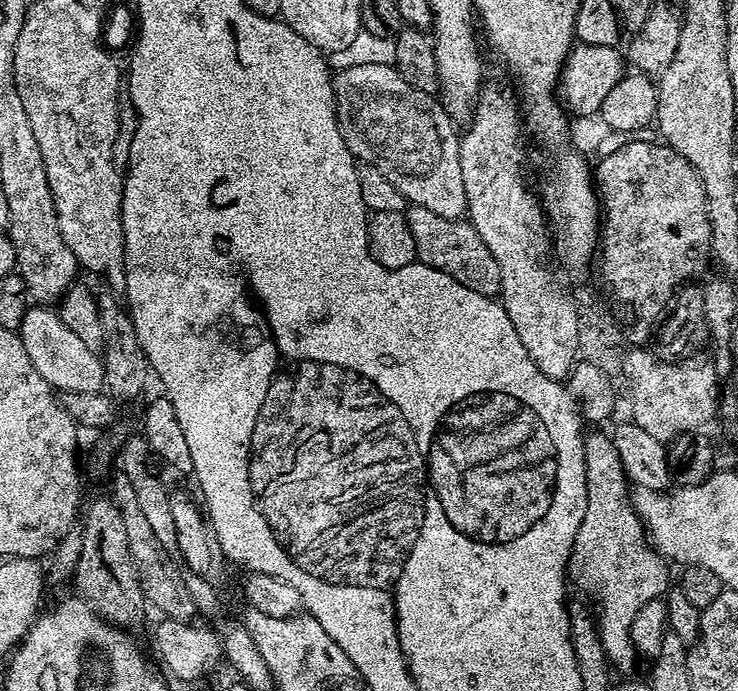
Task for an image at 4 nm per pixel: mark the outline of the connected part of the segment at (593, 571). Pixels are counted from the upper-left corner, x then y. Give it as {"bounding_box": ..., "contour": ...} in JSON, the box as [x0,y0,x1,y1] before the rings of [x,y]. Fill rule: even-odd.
{"bounding_box":[567,431,669,674],"contour":[[[589,431],[584,438],[584,461],[586,462],[586,514],[582,514],[582,522],[578,526],[578,534],[574,534],[574,546],[568,559],[567,575],[584,592],[589,592],[596,599],[594,619],[596,629],[602,642],[602,650],[608,656],[609,665],[618,667],[628,674],[638,661],[638,653],[634,642],[630,638],[630,626],[634,614],[646,602],[663,597],[669,591],[668,568],[669,561],[665,560],[652,547],[645,531],[640,515],[632,507],[630,499],[630,481],[625,476],[622,462],[619,460],[618,450],[612,442],[612,437],[606,431]]]}

